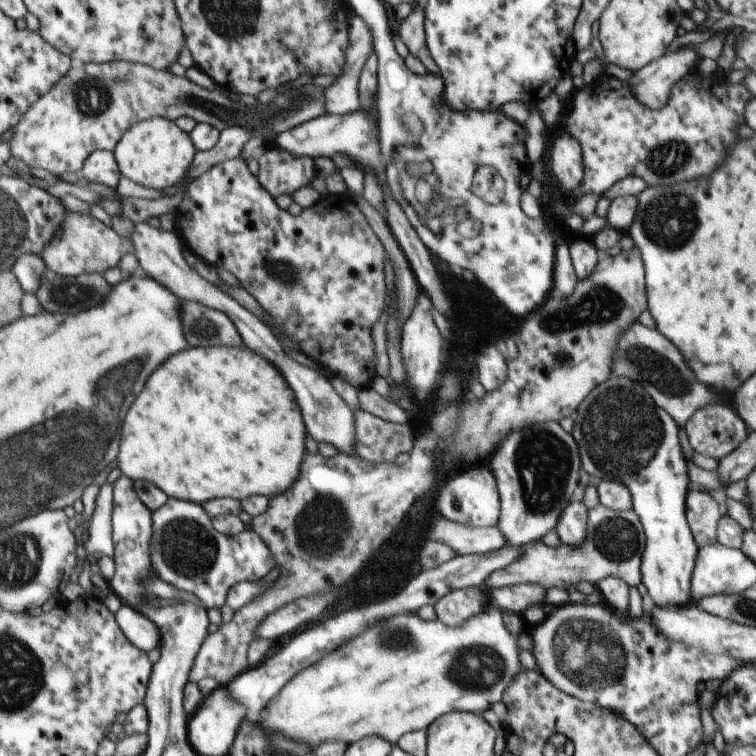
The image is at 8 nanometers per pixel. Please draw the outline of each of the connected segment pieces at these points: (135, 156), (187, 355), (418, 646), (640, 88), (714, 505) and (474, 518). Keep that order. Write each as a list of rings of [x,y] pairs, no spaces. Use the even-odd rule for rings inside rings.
[[[164,117],[136,124],[115,150],[123,176],[154,190],[166,191],[185,179],[197,156],[197,147],[189,133],[180,130],[175,121]]]
[[[244,346],[190,348],[178,352],[178,356],[170,356],[170,360],[154,372],[146,390],[130,410],[122,434],[119,468],[136,482],[150,480],[172,498],[200,505],[222,496],[242,500],[264,494],[272,498],[296,483],[302,456],[306,456],[304,434],[306,428],[292,390],[270,362]]]
[[[490,607],[486,612],[472,616],[470,620],[466,620],[464,624],[452,628],[452,626],[444,624],[441,620],[423,621],[415,612],[396,614],[392,618],[384,618],[384,622],[380,622],[378,626],[372,624],[368,626],[368,630],[360,636],[352,636],[350,642],[346,642],[342,646],[342,650],[334,650],[332,654],[328,654],[326,658],[322,658],[320,662],[314,662],[308,670],[304,669],[300,674],[296,674],[295,678],[289,680],[284,688],[280,689],[276,700],[264,710],[266,718],[262,720],[262,726],[268,730],[278,730],[280,734],[284,734],[284,738],[290,738],[294,742],[304,744],[306,748],[315,751],[320,744],[326,744],[328,740],[336,740],[336,742],[344,742],[351,745],[359,740],[365,739],[367,736],[380,736],[384,740],[388,740],[392,746],[398,744],[398,740],[409,732],[427,730],[429,724],[434,723],[440,716],[454,711],[464,711],[483,714],[488,711],[494,703],[500,702],[502,696],[505,695],[506,688],[510,687],[510,682],[516,678],[518,672],[523,666],[518,656],[518,637],[512,636],[509,629],[505,627],[504,612],[500,608]]]
[[[680,47],[634,71],[627,80],[628,86],[640,104],[654,110],[664,108],[668,104],[671,87],[695,68],[698,59],[694,48]]]
[[[690,491],[688,521],[700,548],[718,544],[718,524],[723,513],[723,508],[708,492]]]
[[[488,468],[468,470],[457,479],[446,482],[444,490],[439,491],[436,506],[441,516],[452,522],[472,527],[496,527],[501,518],[501,497],[497,488],[496,474]]]

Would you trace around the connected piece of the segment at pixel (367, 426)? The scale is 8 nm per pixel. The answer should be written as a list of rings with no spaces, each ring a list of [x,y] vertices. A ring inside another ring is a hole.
[[[356,410],[354,452],[368,462],[393,462],[398,454],[410,453],[415,442],[410,423],[396,424],[376,418],[370,412]]]

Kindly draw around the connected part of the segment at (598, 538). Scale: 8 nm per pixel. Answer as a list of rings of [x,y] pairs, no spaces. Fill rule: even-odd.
[[[600,503],[589,510],[586,521],[588,532],[582,546],[558,544],[558,548],[546,546],[542,541],[521,546],[522,558],[512,566],[495,570],[485,578],[484,588],[512,587],[522,584],[540,584],[542,588],[576,588],[580,582],[596,584],[607,576],[615,576],[630,586],[638,586],[641,580],[641,556],[645,547],[645,532],[634,510],[616,511]]]

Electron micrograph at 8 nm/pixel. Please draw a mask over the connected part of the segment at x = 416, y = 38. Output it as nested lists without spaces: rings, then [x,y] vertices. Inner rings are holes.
[[[419,2],[418,8],[400,22],[399,30],[396,33],[412,56],[418,58],[427,68],[428,72],[440,75],[440,68],[436,66],[436,62],[432,60],[428,46],[426,46],[425,28],[424,28],[424,5]]]

